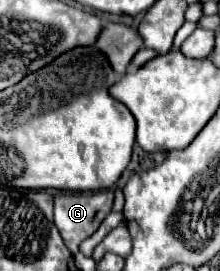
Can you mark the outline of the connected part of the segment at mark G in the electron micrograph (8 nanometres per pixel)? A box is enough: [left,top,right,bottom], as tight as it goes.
[55,191,113,253]

